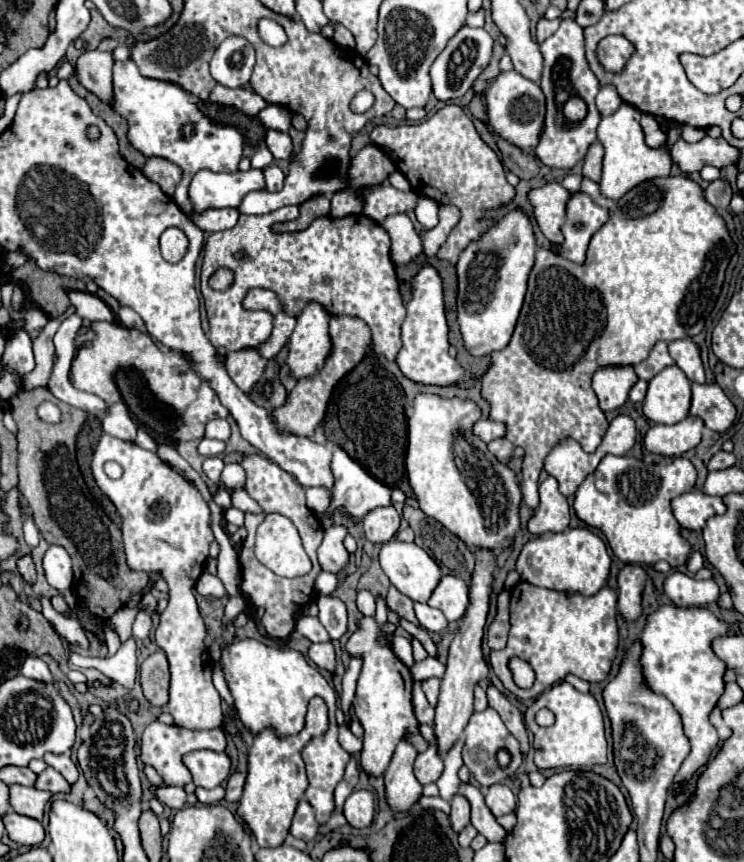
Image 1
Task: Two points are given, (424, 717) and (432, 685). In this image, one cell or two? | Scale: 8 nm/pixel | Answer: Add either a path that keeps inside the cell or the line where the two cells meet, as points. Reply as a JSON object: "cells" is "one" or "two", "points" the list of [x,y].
{"cells":"two","points":[[421,682],[422,691],[425,692],[426,698],[429,700],[429,703],[434,708]]}

